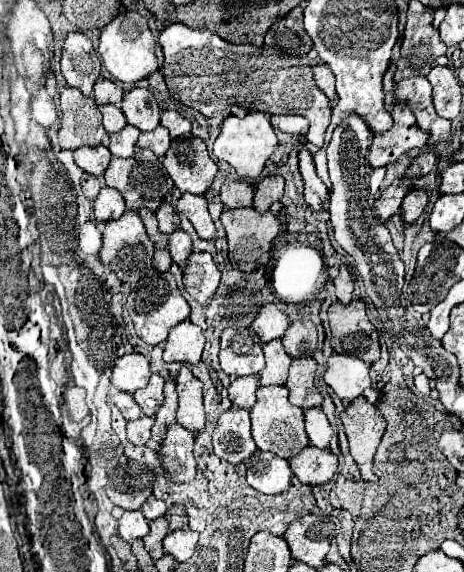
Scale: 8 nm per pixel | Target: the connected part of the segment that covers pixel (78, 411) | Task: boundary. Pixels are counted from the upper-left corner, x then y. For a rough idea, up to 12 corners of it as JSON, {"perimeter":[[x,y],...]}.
{"perimeter":[[68,387],[64,393],[72,419],[90,415],[86,391]]}

